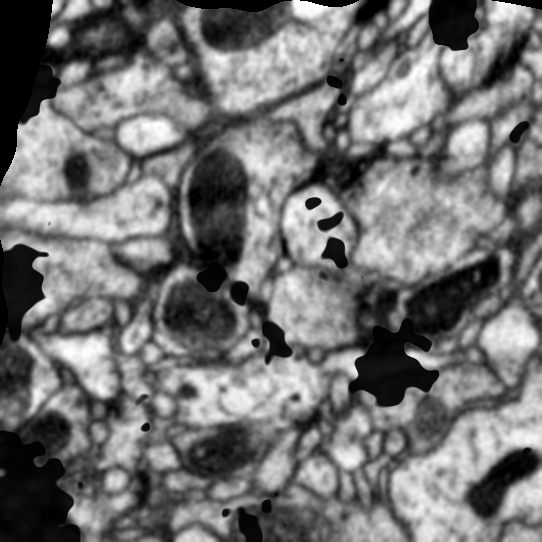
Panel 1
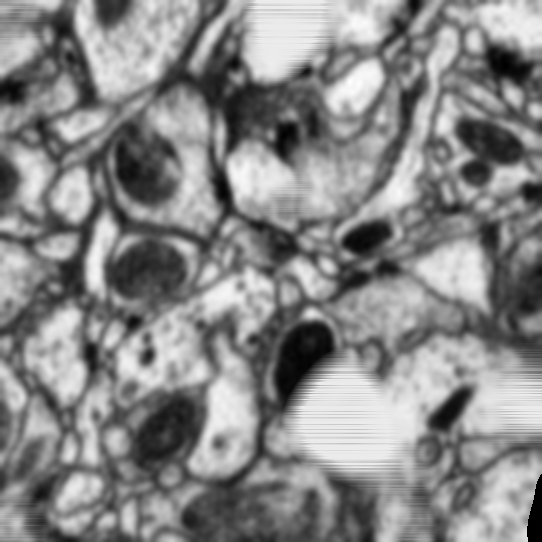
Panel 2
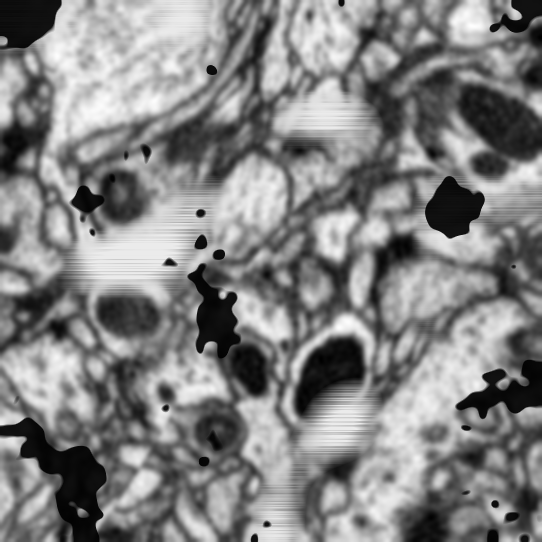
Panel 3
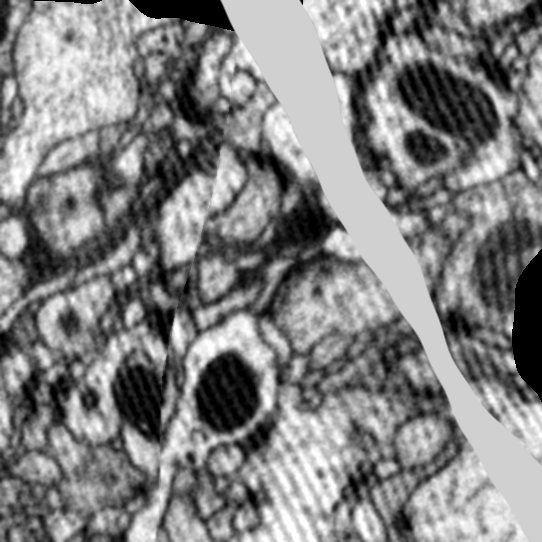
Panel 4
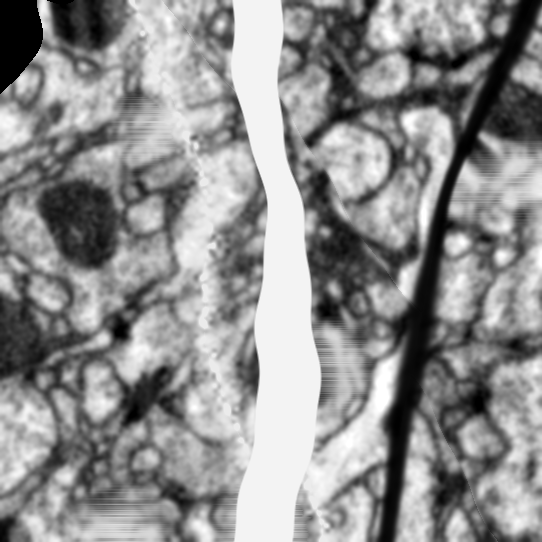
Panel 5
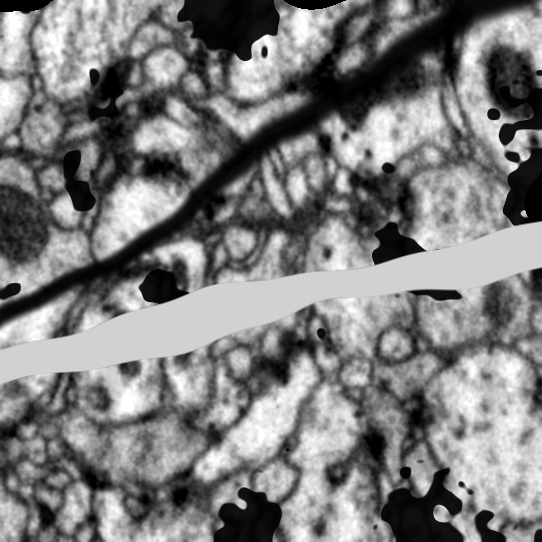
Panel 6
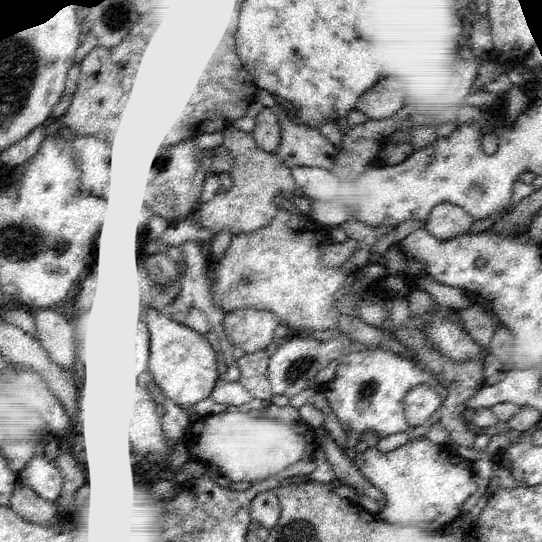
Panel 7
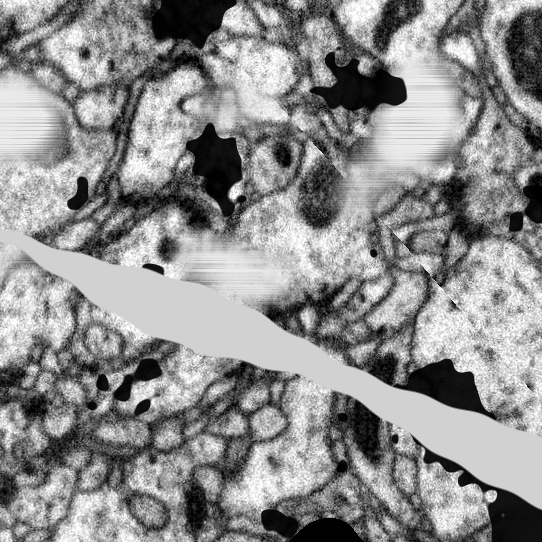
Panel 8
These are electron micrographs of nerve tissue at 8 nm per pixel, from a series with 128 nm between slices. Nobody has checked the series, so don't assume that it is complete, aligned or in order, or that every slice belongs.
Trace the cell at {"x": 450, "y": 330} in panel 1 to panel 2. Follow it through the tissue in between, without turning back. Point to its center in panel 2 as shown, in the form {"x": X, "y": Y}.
{"x": 375, "y": 229}

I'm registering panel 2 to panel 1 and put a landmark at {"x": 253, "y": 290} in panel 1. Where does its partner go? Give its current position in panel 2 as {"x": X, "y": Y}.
{"x": 203, "y": 240}

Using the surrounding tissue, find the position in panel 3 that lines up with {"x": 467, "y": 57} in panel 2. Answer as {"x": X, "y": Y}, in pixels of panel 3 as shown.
{"x": 494, "y": 41}

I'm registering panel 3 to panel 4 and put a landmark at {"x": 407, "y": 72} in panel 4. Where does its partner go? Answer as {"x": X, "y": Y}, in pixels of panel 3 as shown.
{"x": 430, "y": 68}

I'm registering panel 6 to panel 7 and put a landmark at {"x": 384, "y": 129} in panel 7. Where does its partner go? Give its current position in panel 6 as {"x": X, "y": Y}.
{"x": 388, "y": 454}

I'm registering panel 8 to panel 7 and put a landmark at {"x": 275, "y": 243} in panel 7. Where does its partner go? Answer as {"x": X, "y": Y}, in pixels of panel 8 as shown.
{"x": 332, "y": 236}

